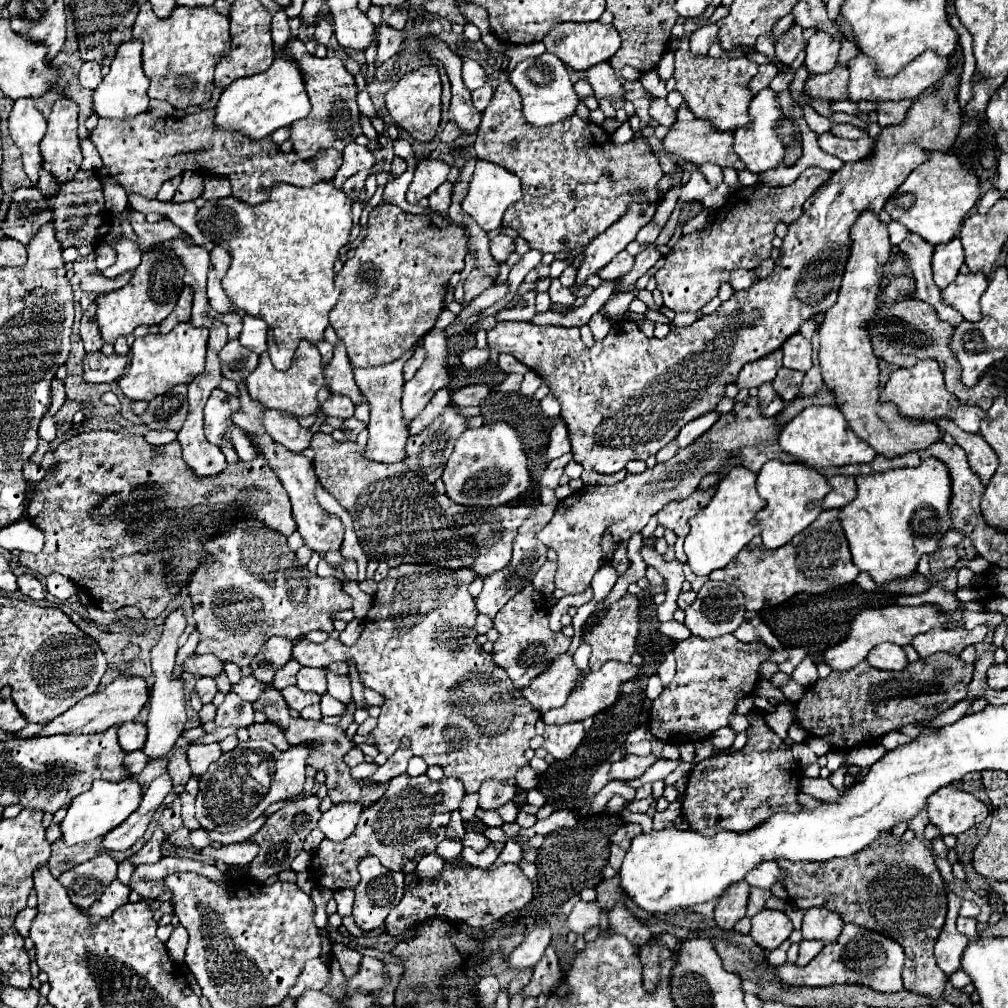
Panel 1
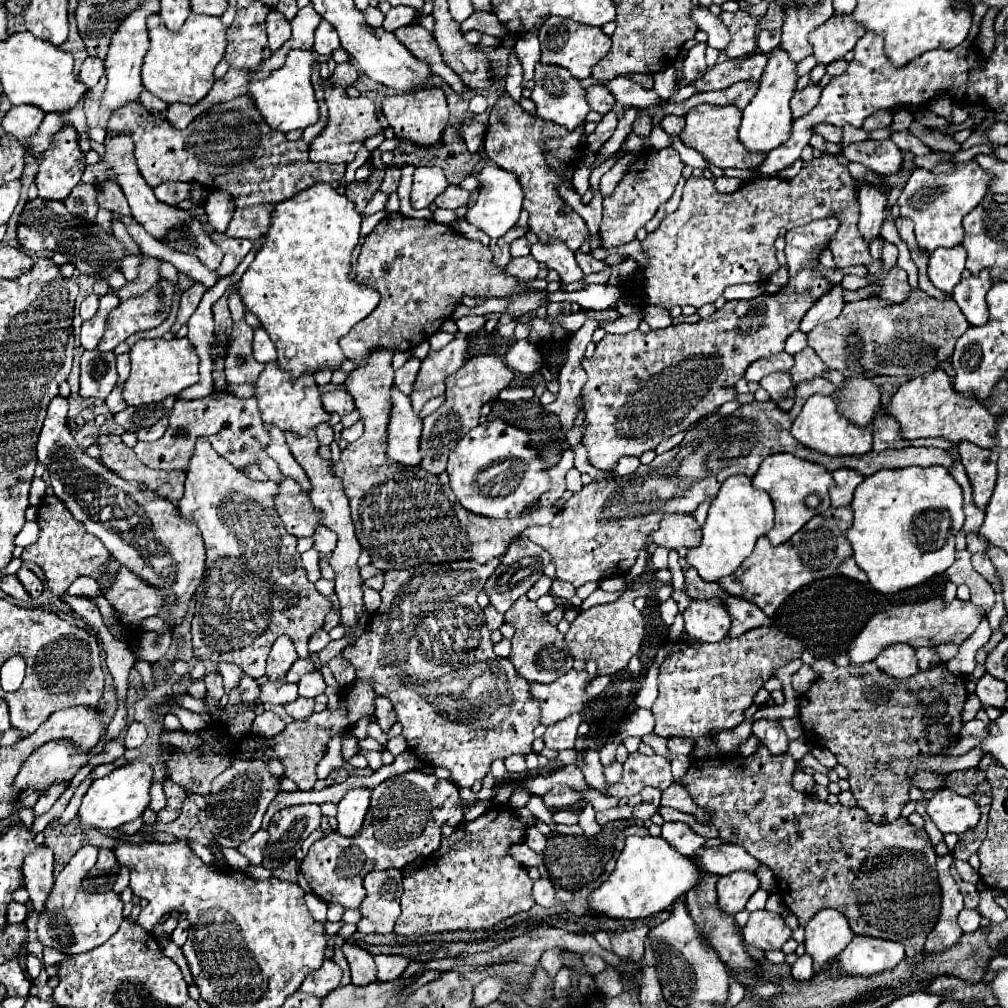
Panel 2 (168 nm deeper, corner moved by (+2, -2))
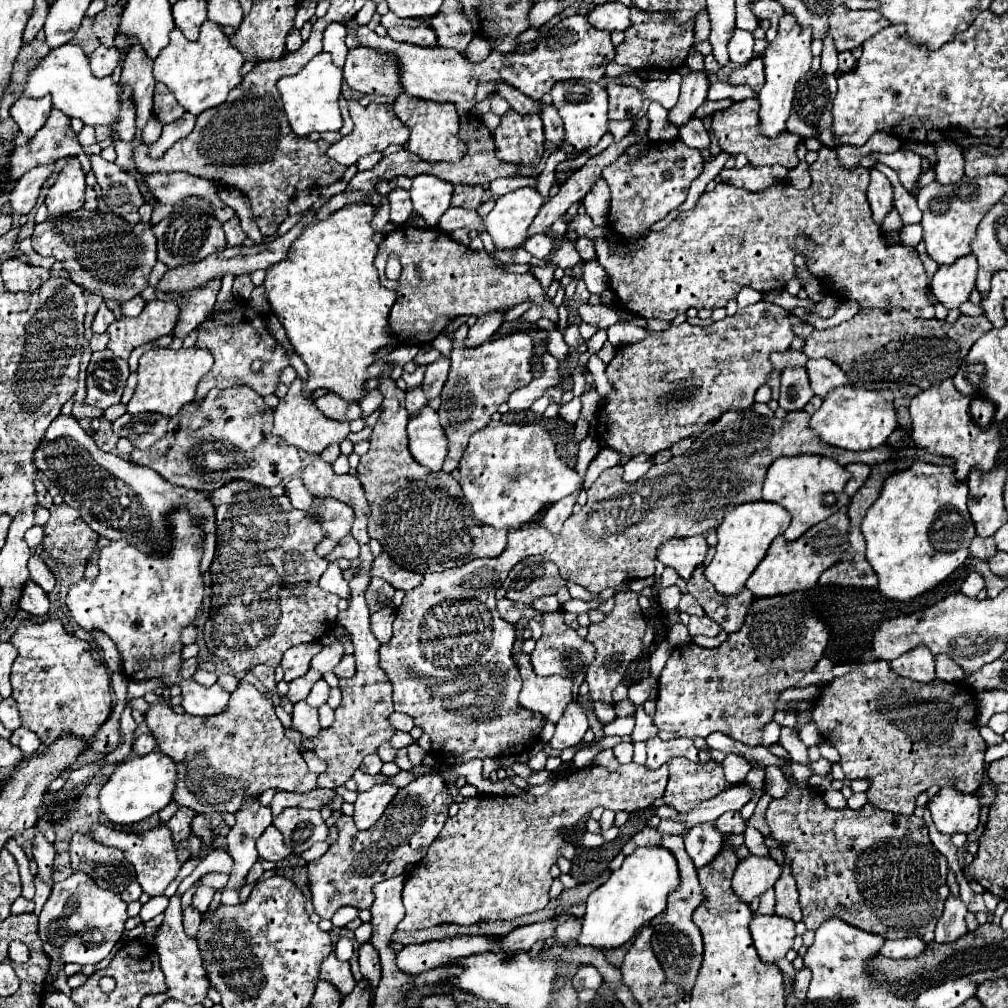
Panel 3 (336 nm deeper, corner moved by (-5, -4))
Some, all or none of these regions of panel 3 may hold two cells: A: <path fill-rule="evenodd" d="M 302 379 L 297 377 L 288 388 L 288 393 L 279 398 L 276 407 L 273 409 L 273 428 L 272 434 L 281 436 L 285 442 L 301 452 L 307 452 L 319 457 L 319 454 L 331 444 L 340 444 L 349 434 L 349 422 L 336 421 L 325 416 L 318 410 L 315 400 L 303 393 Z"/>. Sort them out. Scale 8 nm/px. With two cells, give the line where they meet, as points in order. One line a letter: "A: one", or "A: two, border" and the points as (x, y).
A: one

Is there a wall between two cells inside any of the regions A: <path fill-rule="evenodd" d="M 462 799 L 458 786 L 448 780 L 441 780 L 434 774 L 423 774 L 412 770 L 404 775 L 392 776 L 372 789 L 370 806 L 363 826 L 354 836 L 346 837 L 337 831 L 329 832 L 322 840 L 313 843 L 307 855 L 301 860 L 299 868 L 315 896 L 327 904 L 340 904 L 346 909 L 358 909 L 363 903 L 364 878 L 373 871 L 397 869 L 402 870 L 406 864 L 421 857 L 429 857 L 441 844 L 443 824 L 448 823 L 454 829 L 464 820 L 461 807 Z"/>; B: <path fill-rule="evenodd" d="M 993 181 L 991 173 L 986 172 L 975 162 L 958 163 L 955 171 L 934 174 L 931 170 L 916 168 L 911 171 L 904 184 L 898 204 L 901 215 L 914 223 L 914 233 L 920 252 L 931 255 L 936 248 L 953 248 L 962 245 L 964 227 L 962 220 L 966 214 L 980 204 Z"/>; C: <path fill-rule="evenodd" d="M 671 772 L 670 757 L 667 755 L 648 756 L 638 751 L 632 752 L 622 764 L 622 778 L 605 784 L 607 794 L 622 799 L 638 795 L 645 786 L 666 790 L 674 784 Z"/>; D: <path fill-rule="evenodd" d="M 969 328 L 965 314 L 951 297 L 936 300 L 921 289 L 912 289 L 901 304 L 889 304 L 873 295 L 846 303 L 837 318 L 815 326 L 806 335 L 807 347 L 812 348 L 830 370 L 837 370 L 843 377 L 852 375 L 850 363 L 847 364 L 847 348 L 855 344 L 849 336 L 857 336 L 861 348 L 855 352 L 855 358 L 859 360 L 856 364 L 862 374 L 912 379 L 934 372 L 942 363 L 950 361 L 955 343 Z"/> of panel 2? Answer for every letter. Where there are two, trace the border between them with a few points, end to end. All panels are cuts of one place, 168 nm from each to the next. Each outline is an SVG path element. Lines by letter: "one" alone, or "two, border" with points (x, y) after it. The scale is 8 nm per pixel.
A: one
B: one
C: one
D: one

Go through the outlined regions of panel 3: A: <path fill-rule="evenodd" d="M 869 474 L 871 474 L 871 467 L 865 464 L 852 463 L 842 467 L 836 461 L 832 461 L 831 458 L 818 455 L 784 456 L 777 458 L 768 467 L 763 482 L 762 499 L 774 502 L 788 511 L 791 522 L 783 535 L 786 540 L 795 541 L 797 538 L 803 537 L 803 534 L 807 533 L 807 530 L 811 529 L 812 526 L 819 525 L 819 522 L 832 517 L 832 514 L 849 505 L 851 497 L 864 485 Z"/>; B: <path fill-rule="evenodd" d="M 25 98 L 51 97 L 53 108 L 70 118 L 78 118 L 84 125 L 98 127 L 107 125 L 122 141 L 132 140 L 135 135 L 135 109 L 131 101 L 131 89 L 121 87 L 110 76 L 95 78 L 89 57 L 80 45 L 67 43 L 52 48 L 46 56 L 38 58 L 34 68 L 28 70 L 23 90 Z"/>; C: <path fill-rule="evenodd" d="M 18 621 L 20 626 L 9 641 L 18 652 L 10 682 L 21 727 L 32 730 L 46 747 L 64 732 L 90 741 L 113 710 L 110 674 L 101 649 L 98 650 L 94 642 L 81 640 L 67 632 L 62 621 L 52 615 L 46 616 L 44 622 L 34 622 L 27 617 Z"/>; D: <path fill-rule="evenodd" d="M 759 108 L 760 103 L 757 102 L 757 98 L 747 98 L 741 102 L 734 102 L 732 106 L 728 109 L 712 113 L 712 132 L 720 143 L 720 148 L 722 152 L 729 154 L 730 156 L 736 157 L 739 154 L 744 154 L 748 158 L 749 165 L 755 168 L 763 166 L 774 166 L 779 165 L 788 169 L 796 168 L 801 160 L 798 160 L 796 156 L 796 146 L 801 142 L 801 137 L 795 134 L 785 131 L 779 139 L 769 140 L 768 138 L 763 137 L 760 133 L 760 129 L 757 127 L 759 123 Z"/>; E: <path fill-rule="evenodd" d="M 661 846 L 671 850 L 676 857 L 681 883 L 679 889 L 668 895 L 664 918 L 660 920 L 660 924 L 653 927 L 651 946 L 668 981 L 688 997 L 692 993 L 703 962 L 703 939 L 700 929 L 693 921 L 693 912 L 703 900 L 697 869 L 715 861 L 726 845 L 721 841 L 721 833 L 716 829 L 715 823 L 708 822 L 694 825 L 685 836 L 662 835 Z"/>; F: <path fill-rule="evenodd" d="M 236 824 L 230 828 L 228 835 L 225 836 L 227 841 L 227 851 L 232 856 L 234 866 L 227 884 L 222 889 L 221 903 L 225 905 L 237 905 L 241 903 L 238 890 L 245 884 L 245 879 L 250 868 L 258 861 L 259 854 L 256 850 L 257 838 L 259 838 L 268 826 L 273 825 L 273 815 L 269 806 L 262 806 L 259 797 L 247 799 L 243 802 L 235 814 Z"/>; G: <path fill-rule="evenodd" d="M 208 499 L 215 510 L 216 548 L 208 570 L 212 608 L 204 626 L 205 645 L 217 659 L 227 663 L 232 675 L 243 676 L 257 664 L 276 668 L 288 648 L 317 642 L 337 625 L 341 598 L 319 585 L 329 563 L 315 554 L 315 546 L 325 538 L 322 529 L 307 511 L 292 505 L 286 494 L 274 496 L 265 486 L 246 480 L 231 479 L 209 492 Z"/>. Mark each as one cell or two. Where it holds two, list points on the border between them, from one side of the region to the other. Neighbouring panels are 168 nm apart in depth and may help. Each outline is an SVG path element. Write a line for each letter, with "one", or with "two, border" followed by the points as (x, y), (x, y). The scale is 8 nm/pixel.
A: two, border (845, 467), (850, 476), (843, 487), (843, 491), (850, 497)
B: one
C: one
D: one
E: two, border (683, 836), (685, 851), (692, 864), (697, 868)
F: one
G: one

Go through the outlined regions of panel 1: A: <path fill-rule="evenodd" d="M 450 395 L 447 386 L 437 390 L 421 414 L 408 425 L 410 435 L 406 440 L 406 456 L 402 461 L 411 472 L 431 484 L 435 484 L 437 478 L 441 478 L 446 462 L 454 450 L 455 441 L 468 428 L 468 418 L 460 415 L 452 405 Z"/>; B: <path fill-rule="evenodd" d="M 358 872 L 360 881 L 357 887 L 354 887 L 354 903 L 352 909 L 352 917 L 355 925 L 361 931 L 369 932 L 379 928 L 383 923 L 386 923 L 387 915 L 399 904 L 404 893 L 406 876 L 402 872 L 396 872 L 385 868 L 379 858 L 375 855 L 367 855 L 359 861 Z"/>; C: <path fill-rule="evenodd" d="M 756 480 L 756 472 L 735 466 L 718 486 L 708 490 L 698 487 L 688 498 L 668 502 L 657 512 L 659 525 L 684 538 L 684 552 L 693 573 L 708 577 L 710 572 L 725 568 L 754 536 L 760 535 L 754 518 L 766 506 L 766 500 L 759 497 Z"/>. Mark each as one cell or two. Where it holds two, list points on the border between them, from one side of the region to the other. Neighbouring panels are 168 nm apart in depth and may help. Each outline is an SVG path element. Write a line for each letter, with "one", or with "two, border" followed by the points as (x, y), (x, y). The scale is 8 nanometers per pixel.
A: two, border (451, 405), (427, 427), (415, 435), (410, 435)
B: one
C: two, border (718, 486), (706, 504), (688, 521), (689, 530), (684, 538)

